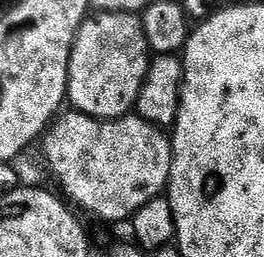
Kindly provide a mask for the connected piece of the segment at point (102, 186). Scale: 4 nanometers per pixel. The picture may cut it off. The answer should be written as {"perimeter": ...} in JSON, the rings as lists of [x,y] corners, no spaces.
{"perimeter":[[[71,111],[68,112],[68,114],[68,117],[60,116],[58,120],[46,130],[45,136],[41,141],[41,146],[43,145],[43,157],[47,160],[47,165],[51,168],[51,173],[55,176],[56,183],[63,188],[64,194],[62,193],[62,196],[64,198],[72,197],[85,212],[92,213],[93,216],[100,217],[103,221],[124,220],[123,222],[126,222],[128,219],[134,217],[137,211],[141,211],[141,207],[145,207],[145,203],[149,203],[153,199],[164,196],[171,179],[171,139],[160,126],[151,125],[147,121],[142,121],[137,115],[121,117],[117,121],[100,121],[97,117],[86,117],[84,113],[78,111]]]}

